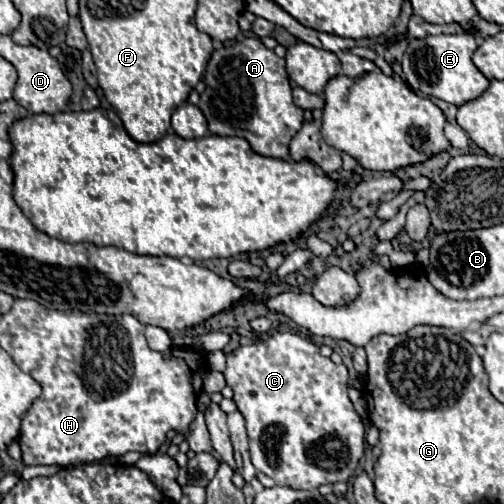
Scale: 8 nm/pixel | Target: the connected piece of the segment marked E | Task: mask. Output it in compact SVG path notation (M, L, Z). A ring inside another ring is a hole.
M468 32L410 40L408 50L402 58L404 78L414 92L420 90L426 96L434 96L456 106L472 102L490 86L490 80L472 62L472 54L476 52L476 48L476 38Z

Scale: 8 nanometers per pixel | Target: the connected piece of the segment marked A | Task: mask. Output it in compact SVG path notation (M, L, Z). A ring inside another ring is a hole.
M242 36L232 48L216 48L206 68L206 90L198 108L208 120L210 134L246 138L260 156L288 160L288 146L302 128L304 110L292 100L286 60L266 48L256 36Z

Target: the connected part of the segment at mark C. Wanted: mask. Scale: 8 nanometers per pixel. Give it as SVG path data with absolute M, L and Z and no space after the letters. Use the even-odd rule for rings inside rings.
M274 332L268 338L260 340L260 342L252 342L246 346L240 346L234 354L226 356L226 384L234 390L234 402L238 406L238 412L244 416L246 420L246 428L248 428L248 440L250 440L250 454L252 454L252 464L258 470L260 476L256 476L260 480L260 484L264 488L272 488L274 484L278 486L290 486L294 490L316 490L320 484L334 484L338 480L348 480L350 476L354 476L360 458L364 454L364 424L358 416L358 412L354 410L350 398L348 398L348 368L344 364L334 364L330 358L324 358L320 354L320 348L306 336L296 334L296 332Z

